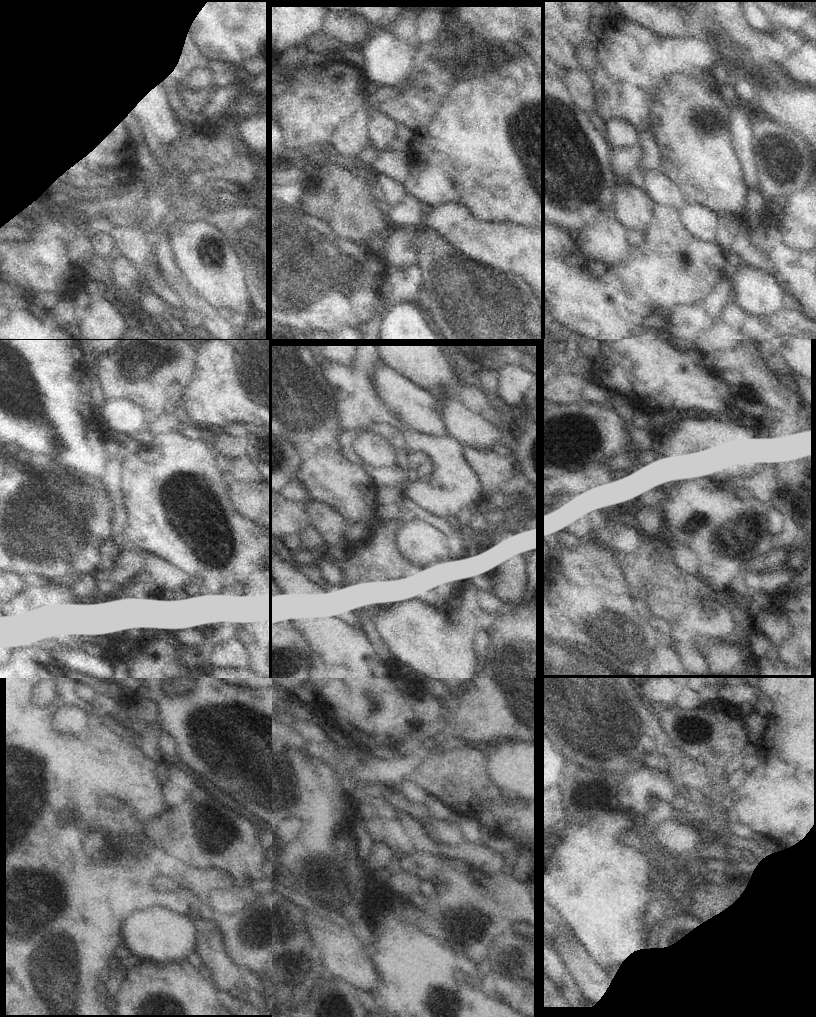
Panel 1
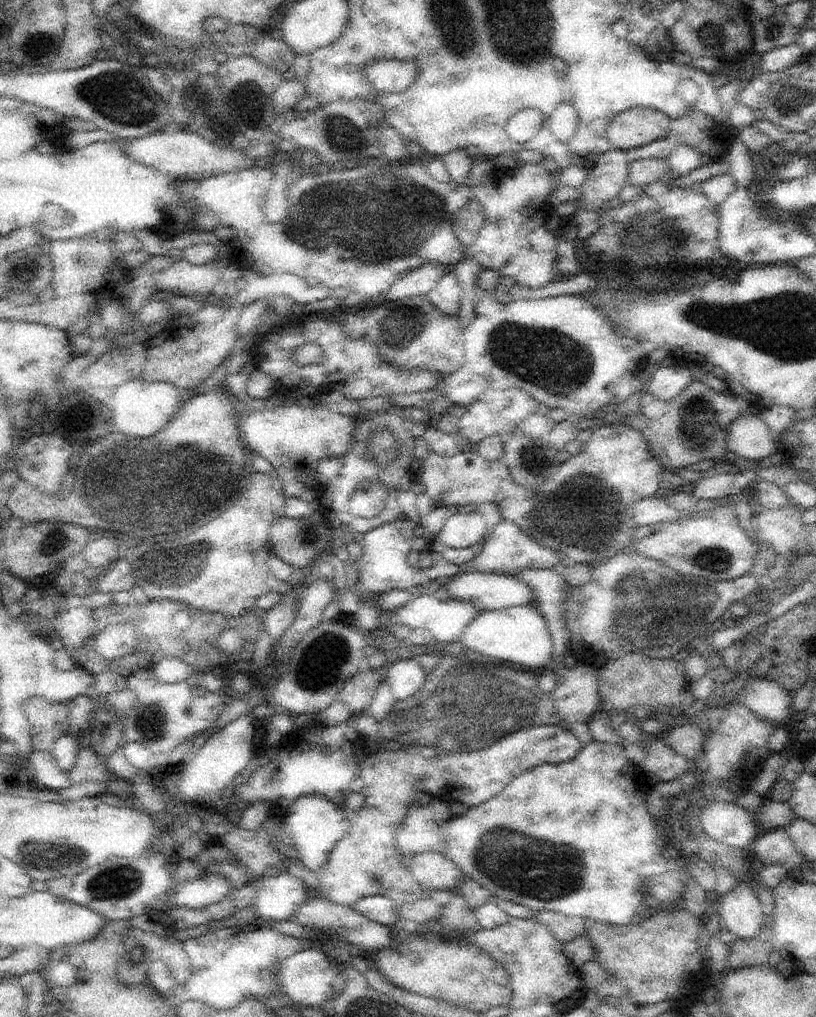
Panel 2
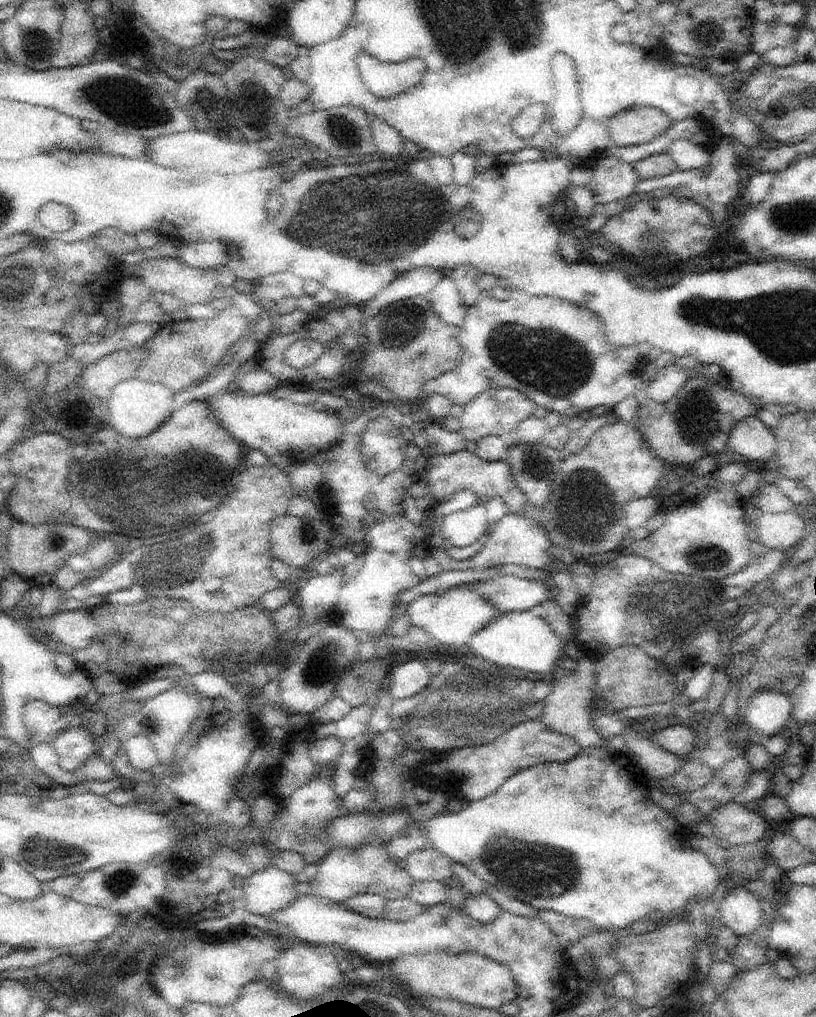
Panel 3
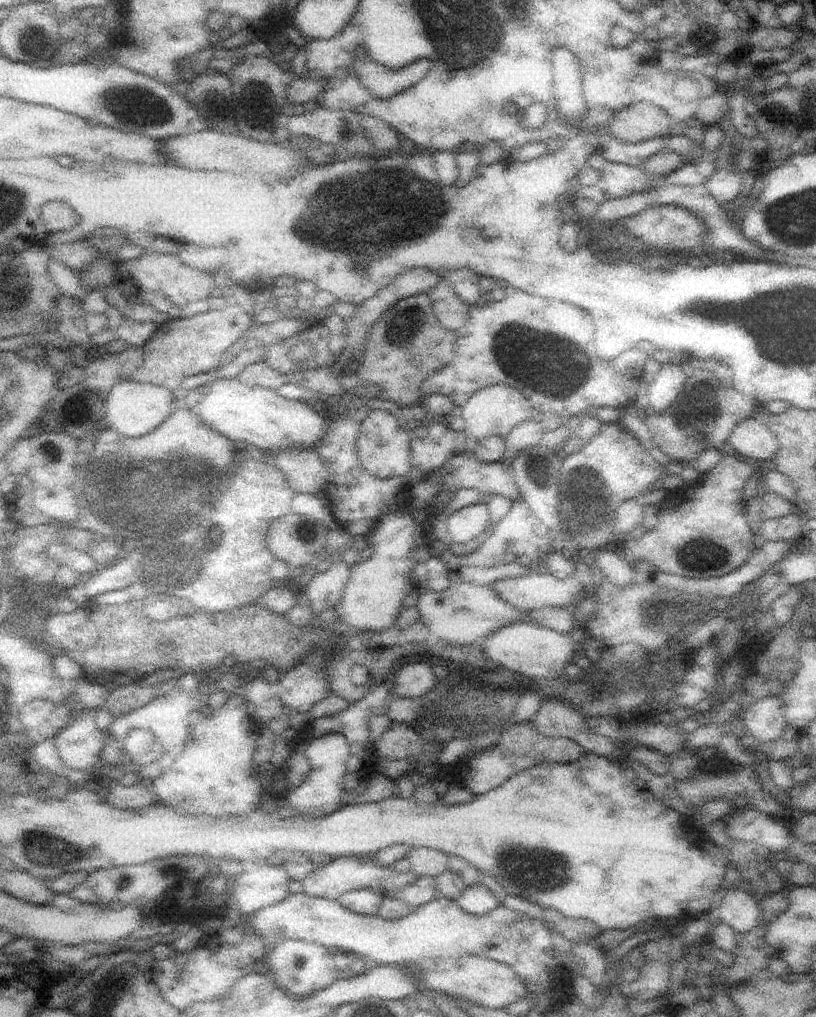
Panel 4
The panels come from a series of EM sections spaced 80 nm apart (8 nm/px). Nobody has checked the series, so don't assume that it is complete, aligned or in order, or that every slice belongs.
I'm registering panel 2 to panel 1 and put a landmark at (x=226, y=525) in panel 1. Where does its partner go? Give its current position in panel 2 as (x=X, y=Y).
(x=517, y=368)

